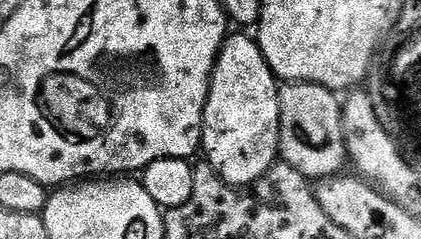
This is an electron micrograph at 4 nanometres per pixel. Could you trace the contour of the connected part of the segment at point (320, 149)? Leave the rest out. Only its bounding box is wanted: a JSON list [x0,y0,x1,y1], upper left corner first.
[280,83,347,181]

